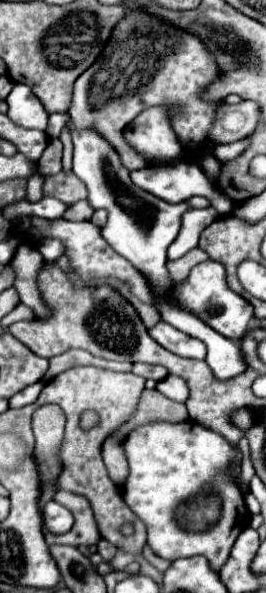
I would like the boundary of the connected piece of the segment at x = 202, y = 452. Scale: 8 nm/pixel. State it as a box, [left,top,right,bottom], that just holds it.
[122,422,250,570]

